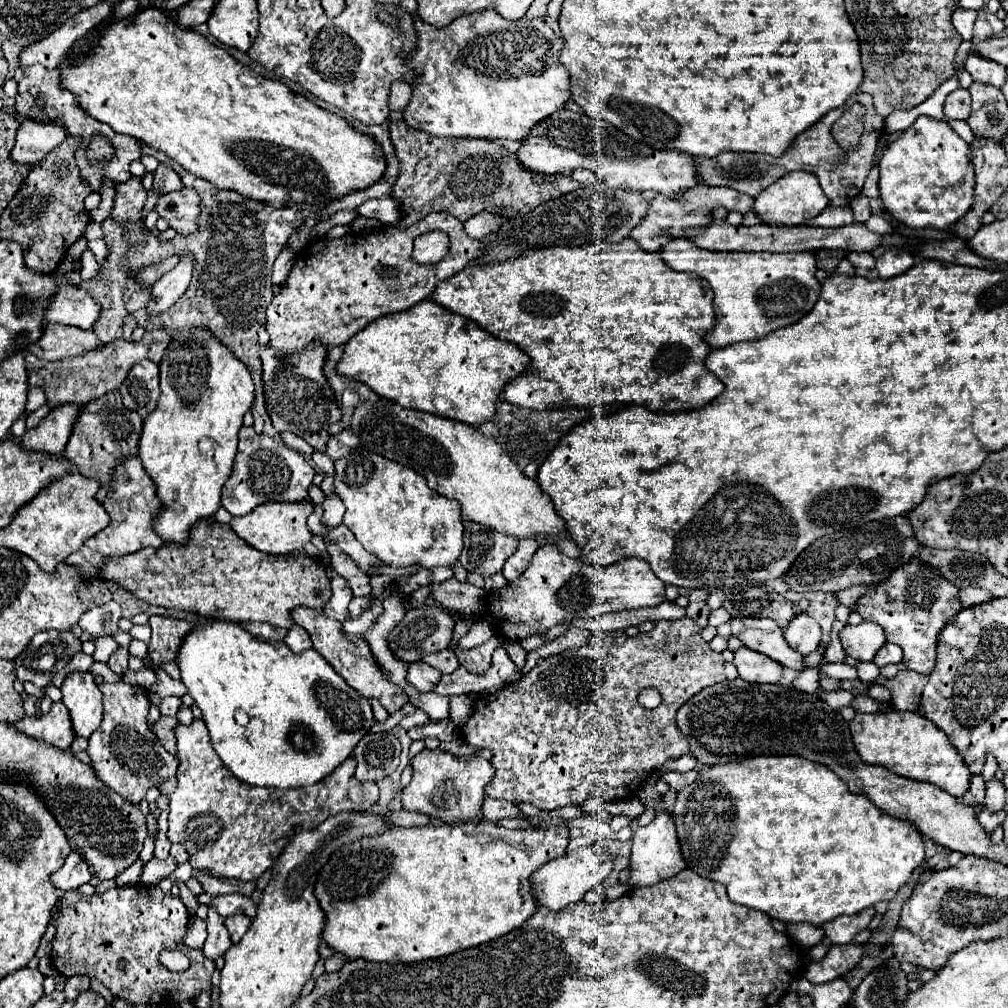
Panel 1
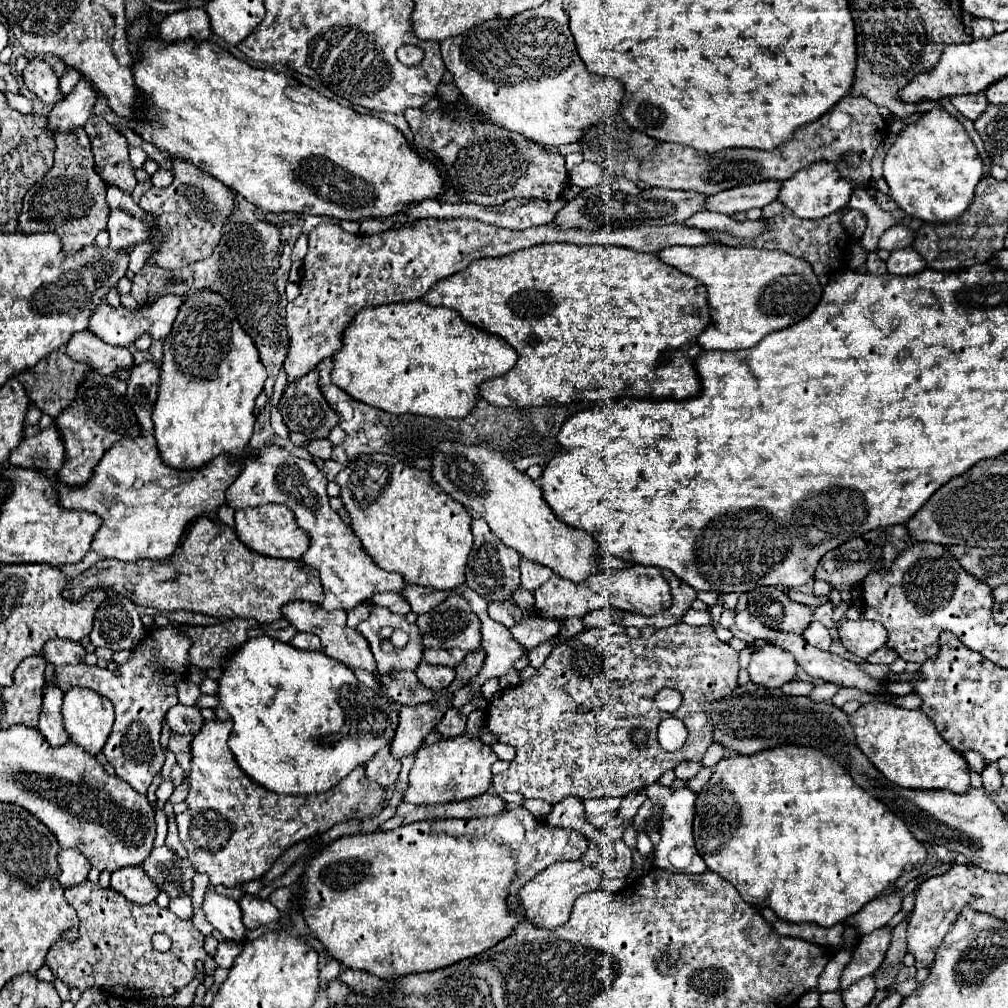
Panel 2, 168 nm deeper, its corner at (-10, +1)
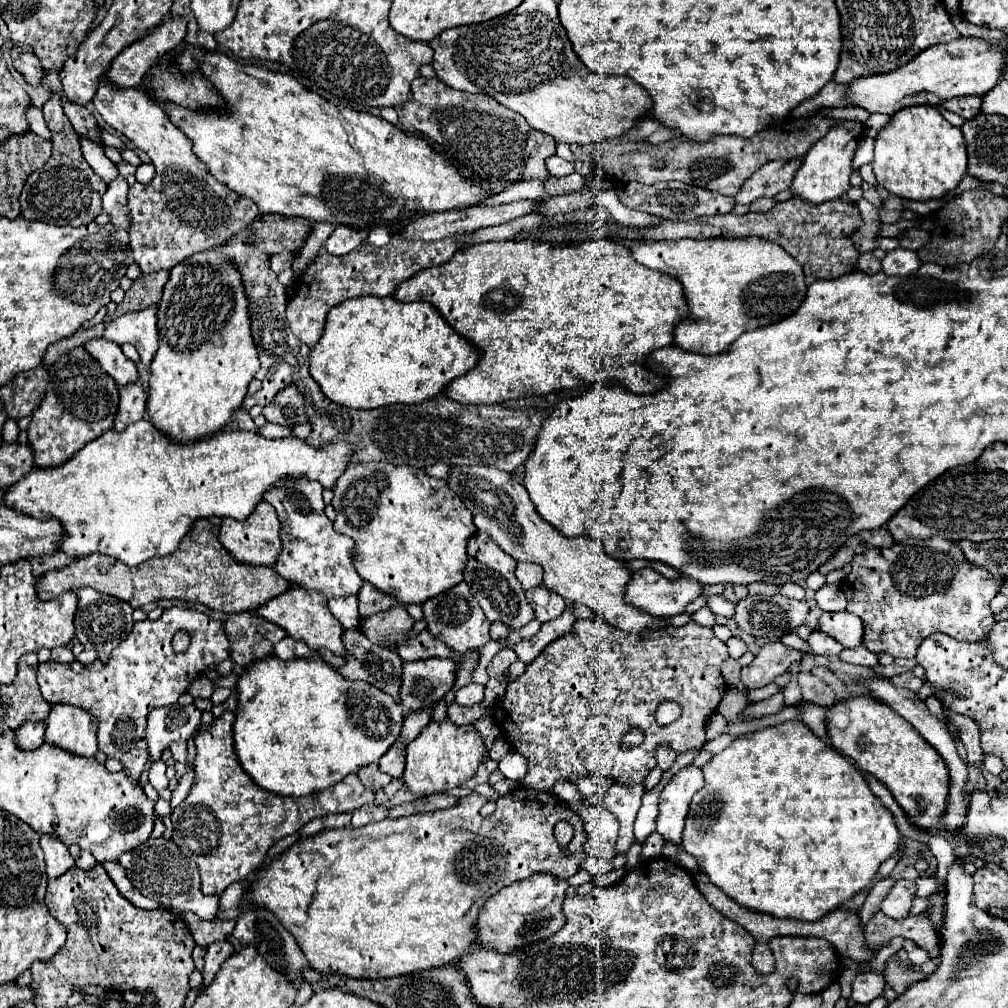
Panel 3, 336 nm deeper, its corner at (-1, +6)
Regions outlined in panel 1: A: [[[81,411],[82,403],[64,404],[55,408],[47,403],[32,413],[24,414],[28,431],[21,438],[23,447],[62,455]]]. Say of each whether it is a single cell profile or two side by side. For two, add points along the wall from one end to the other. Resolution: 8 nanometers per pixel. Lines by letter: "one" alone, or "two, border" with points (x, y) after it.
A: two, border (52, 408), (35, 427), (27, 429)

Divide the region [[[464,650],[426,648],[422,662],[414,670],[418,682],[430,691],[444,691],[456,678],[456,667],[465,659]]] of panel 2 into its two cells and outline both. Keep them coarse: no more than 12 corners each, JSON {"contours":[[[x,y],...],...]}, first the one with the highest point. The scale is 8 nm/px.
{"contours":[[[424,647],[422,661],[456,669],[466,652]],[[422,661],[414,670],[430,691],[444,691],[456,678],[450,666]]]}

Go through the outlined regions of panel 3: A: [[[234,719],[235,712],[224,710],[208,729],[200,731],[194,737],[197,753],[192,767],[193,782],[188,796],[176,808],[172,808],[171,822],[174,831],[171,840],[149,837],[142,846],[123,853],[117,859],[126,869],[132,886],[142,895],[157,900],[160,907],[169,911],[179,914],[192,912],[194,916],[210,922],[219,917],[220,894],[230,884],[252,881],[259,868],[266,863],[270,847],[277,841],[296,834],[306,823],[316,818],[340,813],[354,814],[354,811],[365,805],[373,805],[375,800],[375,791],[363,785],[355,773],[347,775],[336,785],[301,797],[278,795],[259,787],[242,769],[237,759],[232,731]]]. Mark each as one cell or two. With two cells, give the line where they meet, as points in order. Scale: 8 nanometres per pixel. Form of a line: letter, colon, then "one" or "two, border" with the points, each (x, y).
A: two, border (171, 839), (197, 866), (201, 891), (204, 894), (218, 896)

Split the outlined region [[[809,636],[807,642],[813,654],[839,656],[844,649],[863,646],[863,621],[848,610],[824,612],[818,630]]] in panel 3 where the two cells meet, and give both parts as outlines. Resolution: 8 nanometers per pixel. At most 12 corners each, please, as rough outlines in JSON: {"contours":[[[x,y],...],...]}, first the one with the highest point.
{"contours":[[[824,612],[818,629],[844,649],[863,646],[863,621]],[[813,630],[807,642],[813,654],[839,656],[833,637]]]}

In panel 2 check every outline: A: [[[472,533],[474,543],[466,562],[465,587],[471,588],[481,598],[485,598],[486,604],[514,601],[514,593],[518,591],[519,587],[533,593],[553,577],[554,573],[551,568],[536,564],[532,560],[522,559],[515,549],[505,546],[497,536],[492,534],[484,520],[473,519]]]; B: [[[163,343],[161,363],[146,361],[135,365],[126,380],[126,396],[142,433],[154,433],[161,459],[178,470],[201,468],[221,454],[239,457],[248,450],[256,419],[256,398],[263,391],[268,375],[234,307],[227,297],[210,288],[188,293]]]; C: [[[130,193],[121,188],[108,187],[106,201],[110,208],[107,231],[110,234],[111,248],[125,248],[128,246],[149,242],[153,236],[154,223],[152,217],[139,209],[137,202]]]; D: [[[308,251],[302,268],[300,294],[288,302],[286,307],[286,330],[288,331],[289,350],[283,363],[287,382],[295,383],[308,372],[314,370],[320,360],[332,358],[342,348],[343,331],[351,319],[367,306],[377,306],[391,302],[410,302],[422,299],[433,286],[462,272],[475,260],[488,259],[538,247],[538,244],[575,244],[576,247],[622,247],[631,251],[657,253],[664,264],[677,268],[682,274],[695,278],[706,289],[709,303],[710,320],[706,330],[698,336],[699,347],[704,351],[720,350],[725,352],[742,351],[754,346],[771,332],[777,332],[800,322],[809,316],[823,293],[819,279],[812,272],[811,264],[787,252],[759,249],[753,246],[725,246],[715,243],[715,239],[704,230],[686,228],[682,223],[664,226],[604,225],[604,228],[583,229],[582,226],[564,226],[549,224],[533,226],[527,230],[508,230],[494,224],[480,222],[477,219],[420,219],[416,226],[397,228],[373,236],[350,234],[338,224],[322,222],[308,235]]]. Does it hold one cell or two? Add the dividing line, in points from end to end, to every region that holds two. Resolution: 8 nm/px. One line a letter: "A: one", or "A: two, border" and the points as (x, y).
A: two, border (521, 558), (519, 562), (521, 586)
B: two, border (159, 364), (156, 399), (150, 414), (153, 431)
C: two, border (110, 208), (120, 207), (125, 209), (140, 217), (152, 229)
D: two, border (714, 243), (709, 242), (694, 246), (668, 246), (663, 247), (657, 253)

